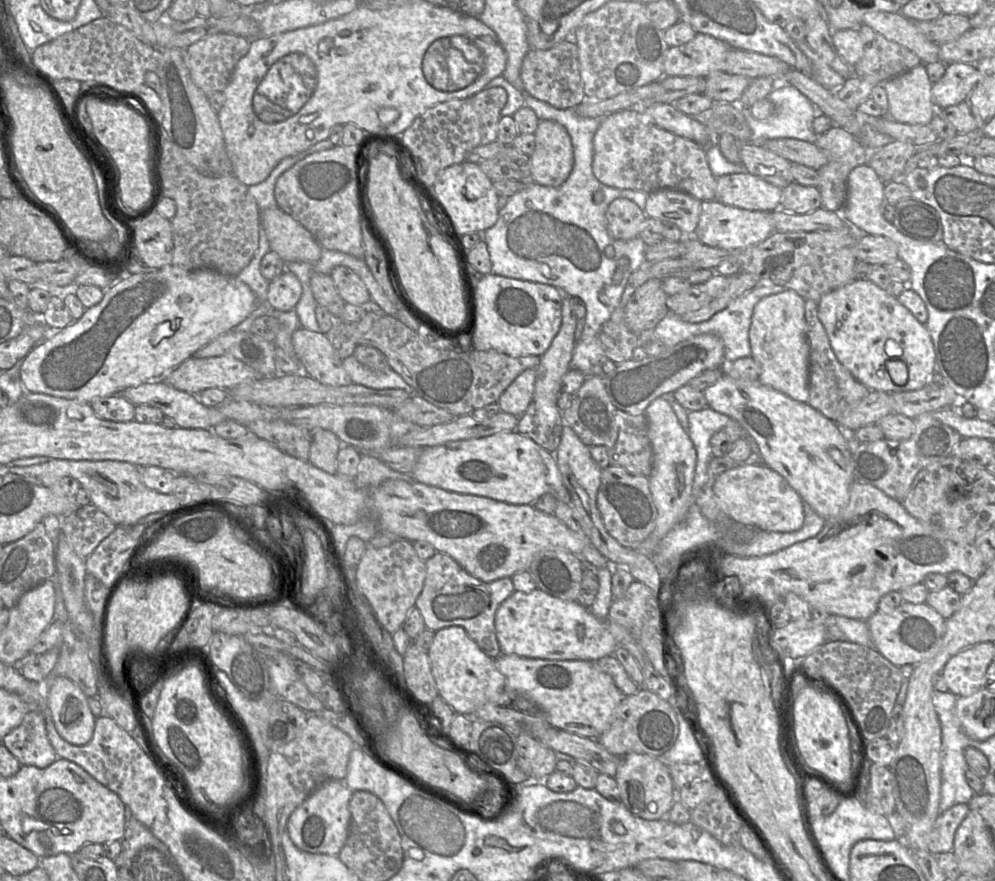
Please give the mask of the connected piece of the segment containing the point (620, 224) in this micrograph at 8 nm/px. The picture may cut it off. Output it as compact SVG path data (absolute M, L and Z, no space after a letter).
M617 198L606 212L607 229L617 240L631 240L639 237L647 215L635 202Z

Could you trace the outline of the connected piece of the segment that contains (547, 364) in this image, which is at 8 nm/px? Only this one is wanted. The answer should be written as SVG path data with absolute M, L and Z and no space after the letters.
M564 294L562 300L562 322L559 332L554 337L548 350L540 357L536 368L535 389L527 410L519 417L514 431L532 439L548 452L556 452L561 441L563 420L562 411L557 407L558 395L561 392L561 381L570 369L570 362L575 348L575 330L578 318L573 311L571 298Z

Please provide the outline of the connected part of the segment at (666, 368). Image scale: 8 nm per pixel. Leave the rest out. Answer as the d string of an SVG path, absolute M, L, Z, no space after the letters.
M711 333L700 334L668 347L656 356L642 360L618 363L610 374L603 374L606 390L611 402L631 415L644 414L649 404L665 393L675 392L706 370L724 366L725 349L722 339Z

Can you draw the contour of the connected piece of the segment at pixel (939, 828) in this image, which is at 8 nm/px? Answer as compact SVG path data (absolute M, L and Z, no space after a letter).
M959 803L940 813L930 833L928 851L934 855L952 851L955 832L969 811L968 804Z

